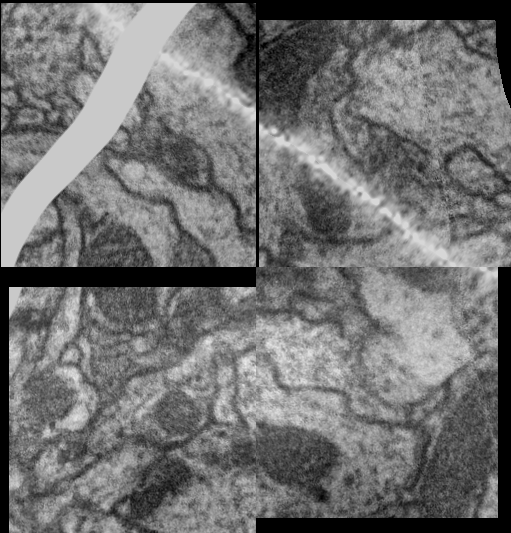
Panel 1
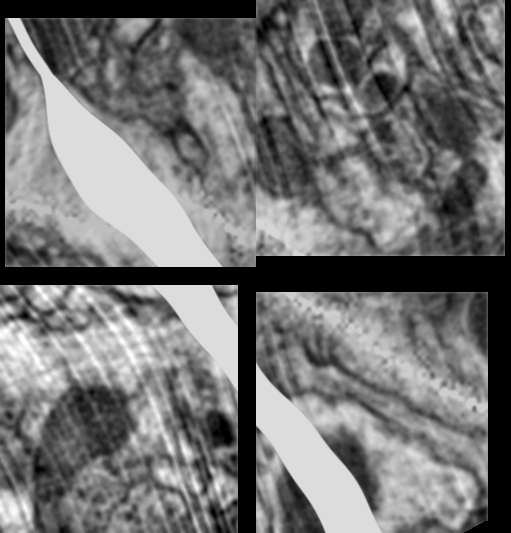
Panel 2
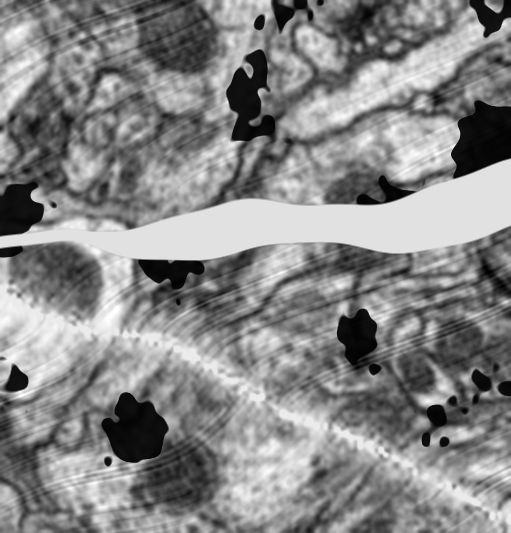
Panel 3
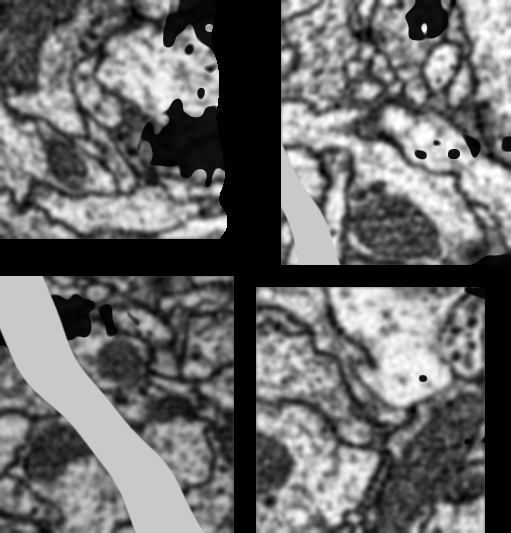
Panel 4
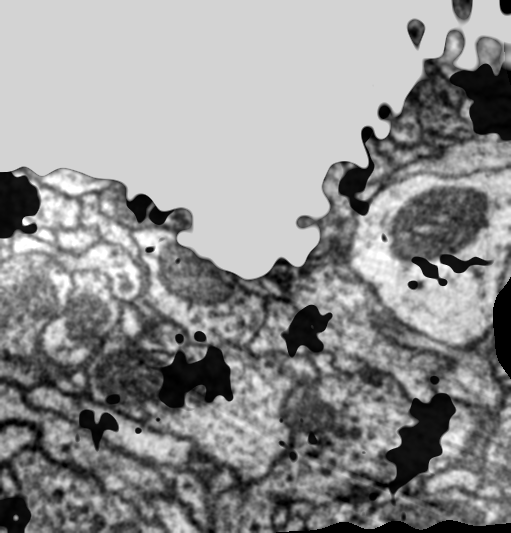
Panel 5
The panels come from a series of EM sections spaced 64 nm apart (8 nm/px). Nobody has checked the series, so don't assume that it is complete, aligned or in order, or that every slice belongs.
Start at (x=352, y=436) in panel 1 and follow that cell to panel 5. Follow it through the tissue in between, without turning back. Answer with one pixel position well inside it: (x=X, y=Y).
(x=360, y=434)

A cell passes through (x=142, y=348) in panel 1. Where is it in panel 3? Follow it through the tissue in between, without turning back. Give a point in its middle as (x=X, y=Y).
(x=380, y=309)

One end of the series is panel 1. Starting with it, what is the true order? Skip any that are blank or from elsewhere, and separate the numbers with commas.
1, 4, 2, 3, 5

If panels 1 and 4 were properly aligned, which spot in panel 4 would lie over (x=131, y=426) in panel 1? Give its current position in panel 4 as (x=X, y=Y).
(x=20, y=388)

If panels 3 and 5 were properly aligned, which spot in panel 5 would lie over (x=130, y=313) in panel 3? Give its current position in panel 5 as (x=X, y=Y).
(x=353, y=268)

